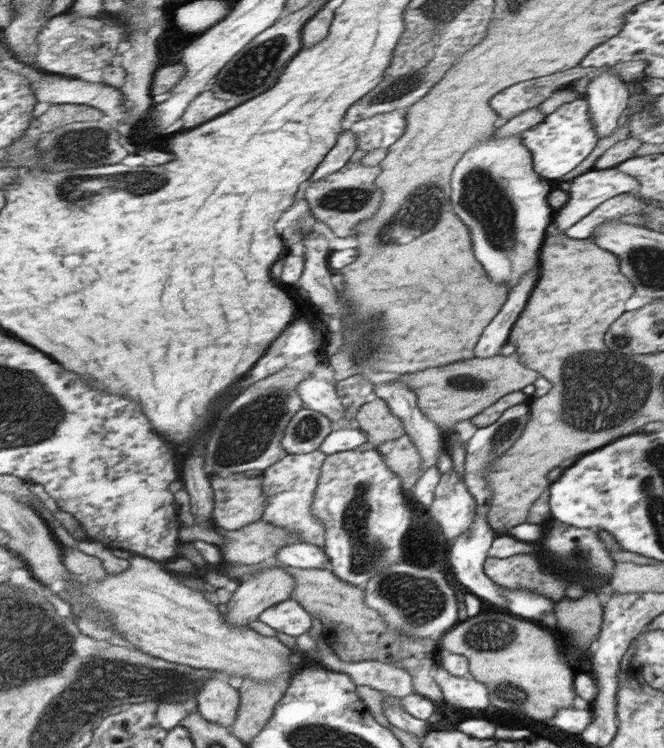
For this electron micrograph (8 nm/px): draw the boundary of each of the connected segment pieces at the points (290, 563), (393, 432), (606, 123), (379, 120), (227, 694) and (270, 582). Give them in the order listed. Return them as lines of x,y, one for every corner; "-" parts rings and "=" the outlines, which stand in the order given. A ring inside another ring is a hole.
308,542
290,544
278,551
275,562
286,567
300,567
303,569
324,568
324,563
328,562
327,554
317,547
316,544
=
379,397
364,403
355,413
359,429
366,433
368,442
377,447
379,444
396,440
404,435
404,430
396,430
398,416
392,414
391,408
=
617,67
605,68
599,76
590,79
585,96
592,124
596,126
596,134
600,134
600,138
610,136
622,123
630,95
=
394,110
376,114
372,118
364,118
360,122
349,124
348,129
352,130
358,138
358,149
364,152
388,148
403,136
406,128
406,110
=
212,678
198,692
198,696
195,703
206,719
231,729
235,726
242,708
240,689
233,688
217,678
=
270,565
240,582
228,603
226,622
232,626
250,626
261,620
262,613
269,608
293,598
295,582
294,576
281,565

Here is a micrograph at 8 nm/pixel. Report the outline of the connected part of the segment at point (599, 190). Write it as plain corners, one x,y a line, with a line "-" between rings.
617,167
590,170
582,176
576,176
570,184
569,199
564,208
556,213
553,224
559,231
566,231
602,202
636,190
639,186
640,182
634,176
620,172

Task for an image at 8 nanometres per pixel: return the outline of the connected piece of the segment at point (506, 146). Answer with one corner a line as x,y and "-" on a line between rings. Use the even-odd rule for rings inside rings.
496,133
488,140
478,142
472,154
456,166
456,178
452,178
452,206
456,206
456,214
468,226
472,234
472,246
476,246
476,258
484,262
484,270
488,272
490,280
496,284
510,284
510,289
516,287
524,274
538,264
538,252
546,236
546,228
552,220
552,208
548,206
550,184
536,174
534,156
524,146
521,135
508,136
496,140

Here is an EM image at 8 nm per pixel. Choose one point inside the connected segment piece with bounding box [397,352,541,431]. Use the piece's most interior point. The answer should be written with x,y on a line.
453,393

